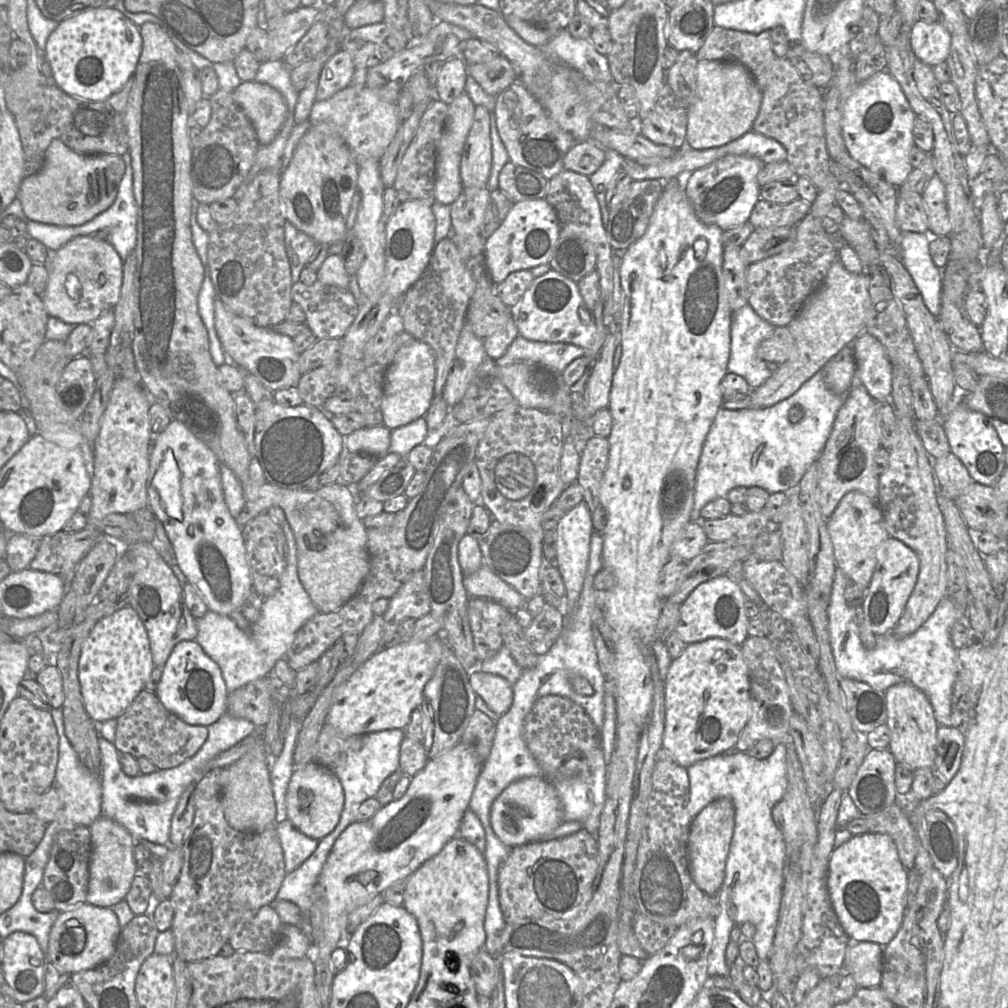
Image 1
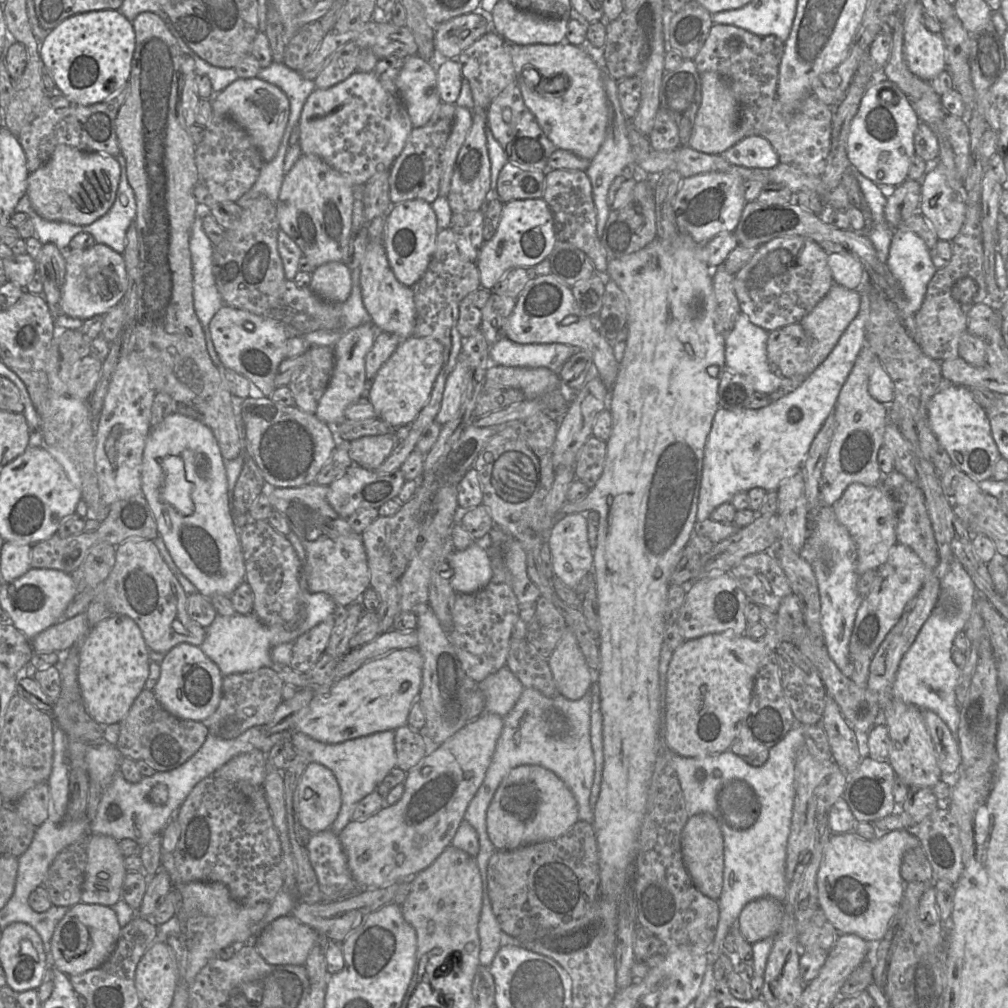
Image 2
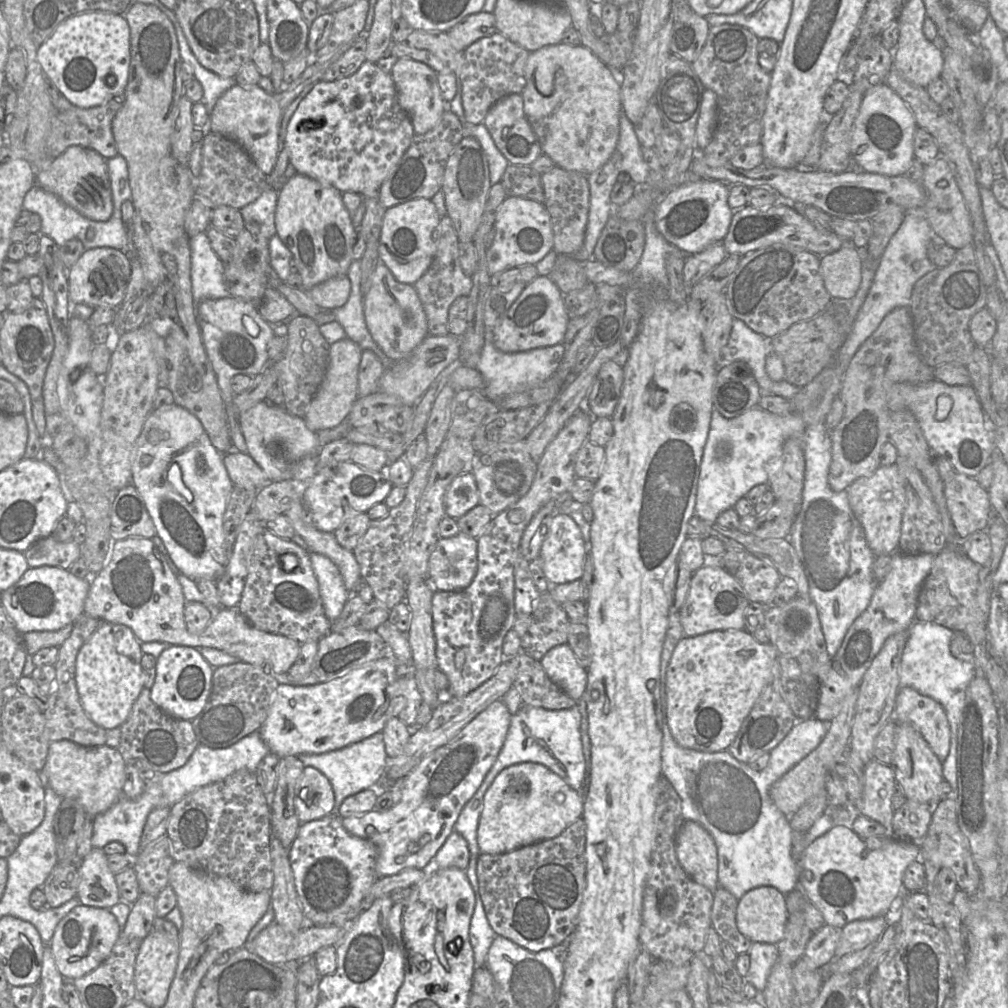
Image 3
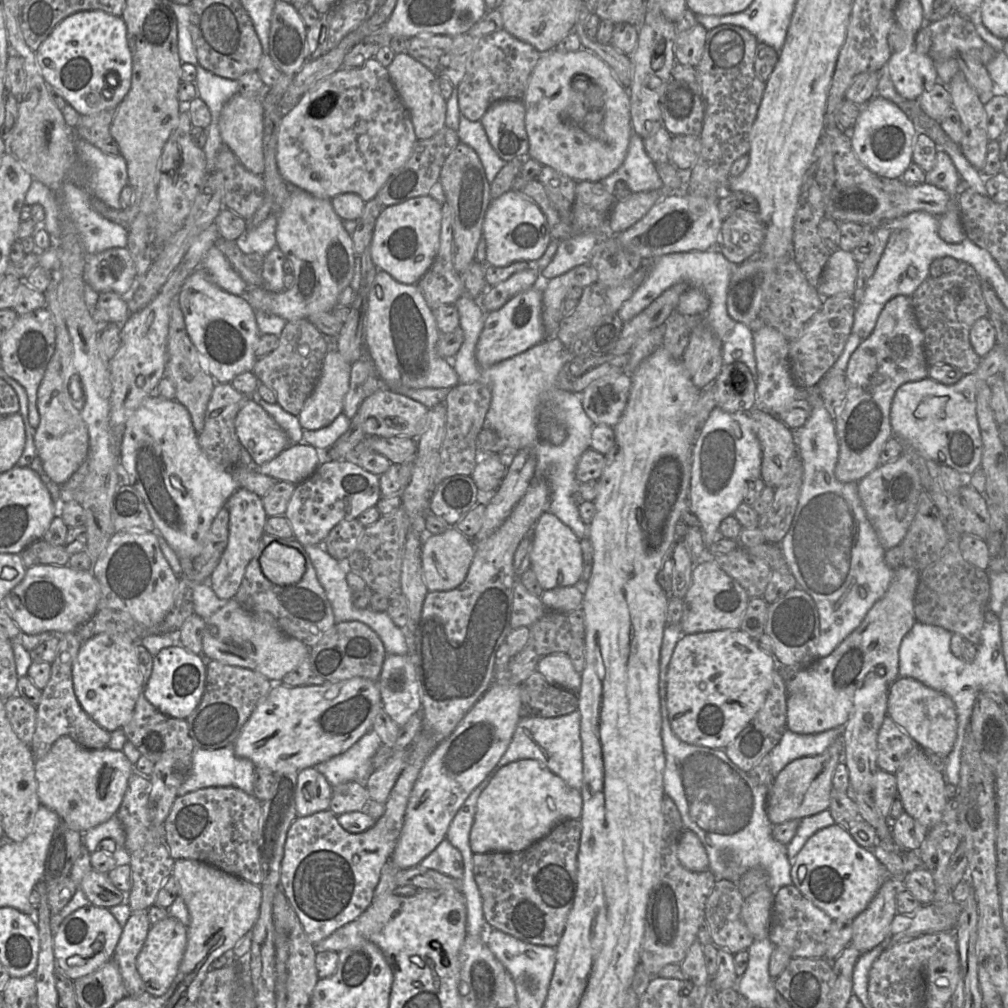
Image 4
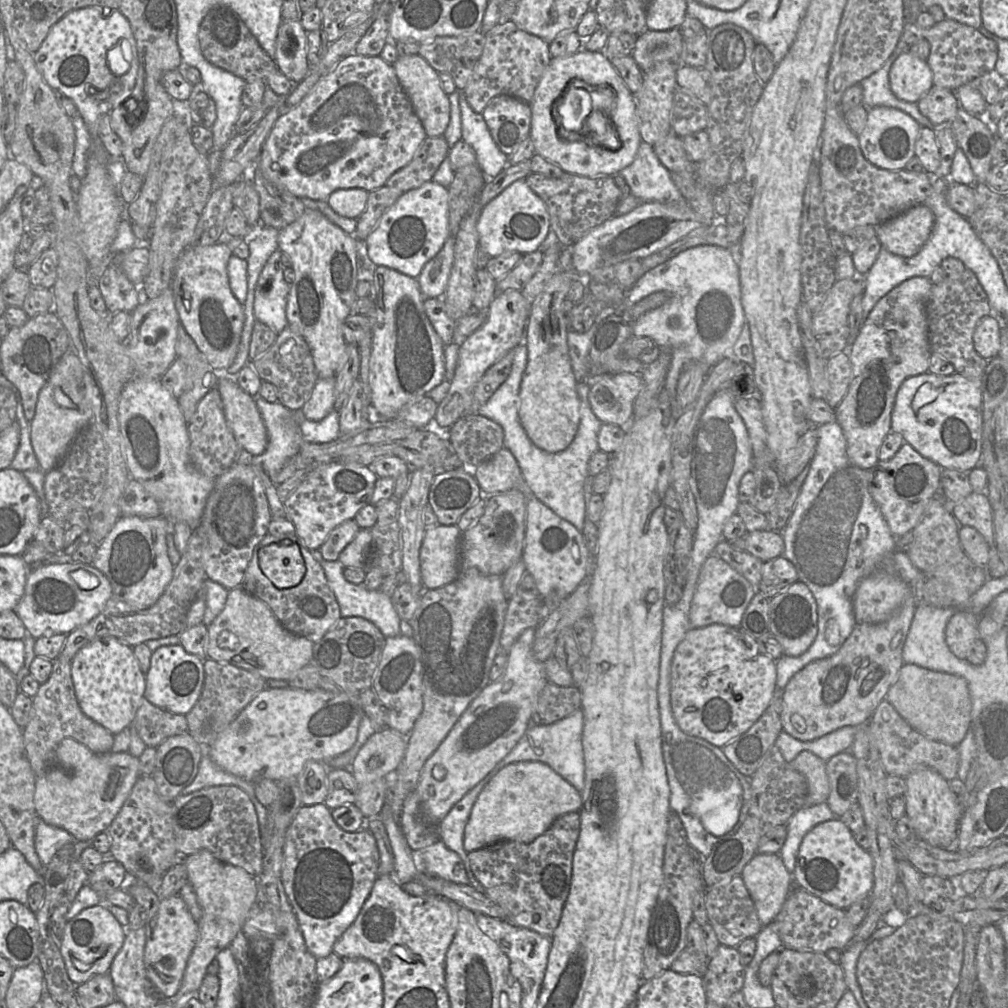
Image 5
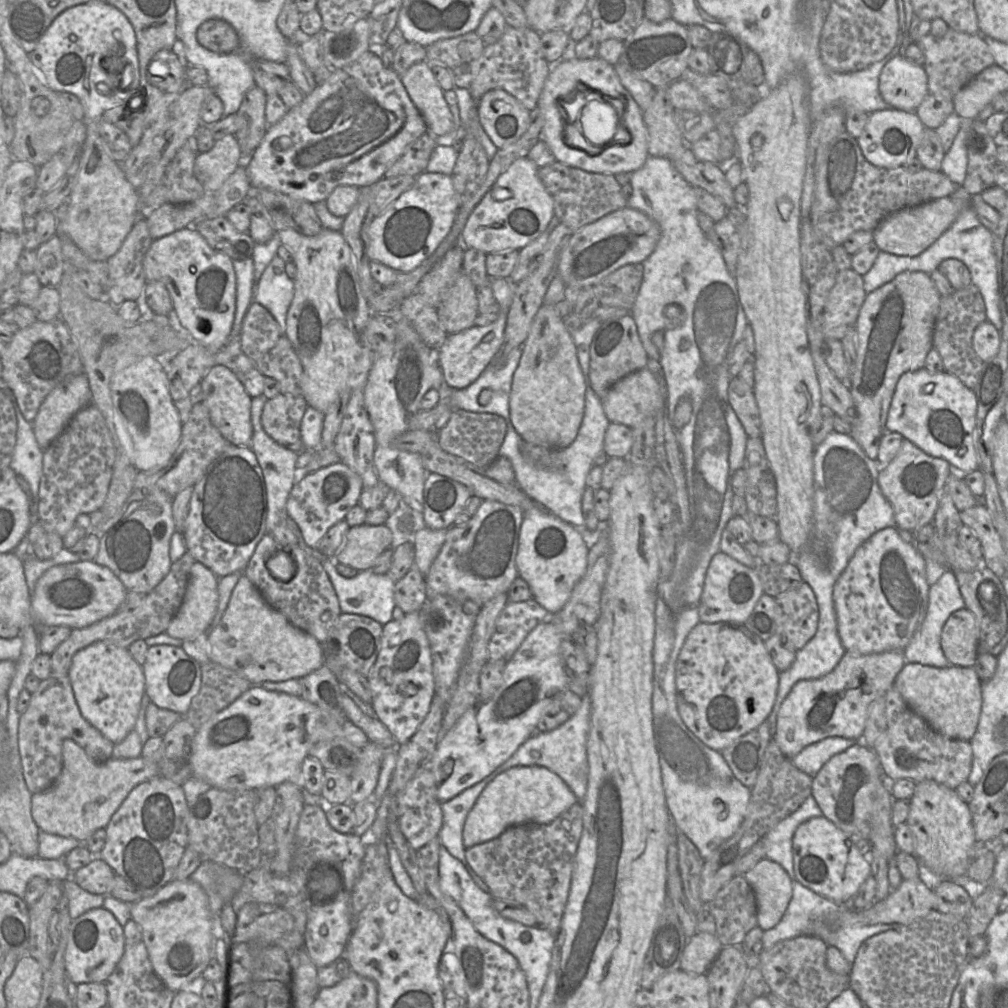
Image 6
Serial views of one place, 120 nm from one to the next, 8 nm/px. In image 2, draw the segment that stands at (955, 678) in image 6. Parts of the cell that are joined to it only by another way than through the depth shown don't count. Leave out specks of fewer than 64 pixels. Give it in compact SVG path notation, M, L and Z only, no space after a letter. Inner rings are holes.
M921 709L924 722L937 754L938 765L943 773L960 771L959 743L945 722L933 711Z

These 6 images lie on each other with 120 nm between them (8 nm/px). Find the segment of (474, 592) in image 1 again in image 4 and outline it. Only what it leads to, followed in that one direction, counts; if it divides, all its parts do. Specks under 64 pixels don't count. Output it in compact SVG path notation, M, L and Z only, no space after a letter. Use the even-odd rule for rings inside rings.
M450 526L442 534L426 535L421 548L422 574L428 591L449 591L464 582L475 554L472 539Z

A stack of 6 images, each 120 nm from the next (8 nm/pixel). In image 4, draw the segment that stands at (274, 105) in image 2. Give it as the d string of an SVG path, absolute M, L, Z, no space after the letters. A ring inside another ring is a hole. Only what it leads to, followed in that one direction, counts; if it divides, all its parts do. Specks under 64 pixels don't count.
M257 95L232 96L222 107L218 127L224 146L227 146L241 164L257 176L262 176L265 164L263 154L264 108L262 99Z

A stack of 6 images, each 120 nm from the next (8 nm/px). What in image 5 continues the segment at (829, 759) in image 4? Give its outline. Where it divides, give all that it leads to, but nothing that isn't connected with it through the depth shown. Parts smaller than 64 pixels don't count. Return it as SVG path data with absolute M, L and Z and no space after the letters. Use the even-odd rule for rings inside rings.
M802 751L789 763L807 780L808 795L805 806L826 803L830 792L826 761L810 751Z

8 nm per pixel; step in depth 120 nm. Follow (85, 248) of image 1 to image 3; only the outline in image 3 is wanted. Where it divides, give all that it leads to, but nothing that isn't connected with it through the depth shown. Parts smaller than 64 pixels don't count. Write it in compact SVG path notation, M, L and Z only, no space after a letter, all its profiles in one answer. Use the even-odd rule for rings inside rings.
M92 248L84 251L67 273L69 300L73 305L85 304L94 309L99 306L117 308L131 277L131 259L114 248Z

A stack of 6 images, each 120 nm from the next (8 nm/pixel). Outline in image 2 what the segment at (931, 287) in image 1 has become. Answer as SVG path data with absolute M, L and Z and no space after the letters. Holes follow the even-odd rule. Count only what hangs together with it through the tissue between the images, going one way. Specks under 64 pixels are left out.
M895 229L886 264L902 288L906 299L903 308L905 313L915 314L920 309L928 283L937 270L930 249L916 233Z

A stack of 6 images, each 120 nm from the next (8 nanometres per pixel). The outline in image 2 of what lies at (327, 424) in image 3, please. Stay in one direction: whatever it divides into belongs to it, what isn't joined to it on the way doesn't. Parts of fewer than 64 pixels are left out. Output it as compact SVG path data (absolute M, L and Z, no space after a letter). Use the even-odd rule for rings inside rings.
M372 322L360 325L350 330L343 330L342 337L333 347L334 368L329 384L319 400L316 412L318 419L326 424L339 424L345 420L346 408L361 396L369 398L369 383L365 374L365 358L371 349L378 329Z

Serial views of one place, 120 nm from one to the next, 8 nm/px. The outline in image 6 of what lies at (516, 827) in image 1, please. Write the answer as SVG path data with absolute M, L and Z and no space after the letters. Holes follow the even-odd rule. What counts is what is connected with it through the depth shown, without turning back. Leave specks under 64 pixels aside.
M516 766L496 776L482 791L463 828L467 848L499 837L508 828L522 824L548 824L579 800L567 784L541 766Z

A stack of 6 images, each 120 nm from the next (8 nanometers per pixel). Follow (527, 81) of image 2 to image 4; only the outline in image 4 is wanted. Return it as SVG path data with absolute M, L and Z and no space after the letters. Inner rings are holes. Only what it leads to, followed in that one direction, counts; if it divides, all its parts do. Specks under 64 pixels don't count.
M581 47L576 51L555 48L542 53L529 78L523 103L529 140L528 156L542 165L550 166L576 181L600 181L623 163L633 132L629 92L606 63L592 52ZM577 74L584 76L576 77L585 80L587 77L596 85L592 88L594 97L590 99L598 104L590 120L583 118L584 103L590 101L572 86ZM580 125L592 126L603 138L595 138Z

